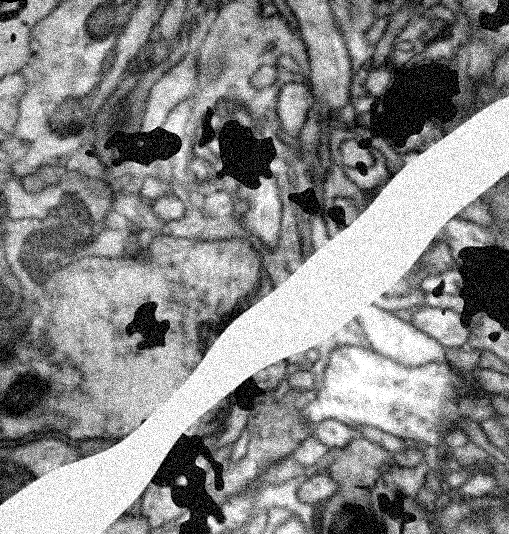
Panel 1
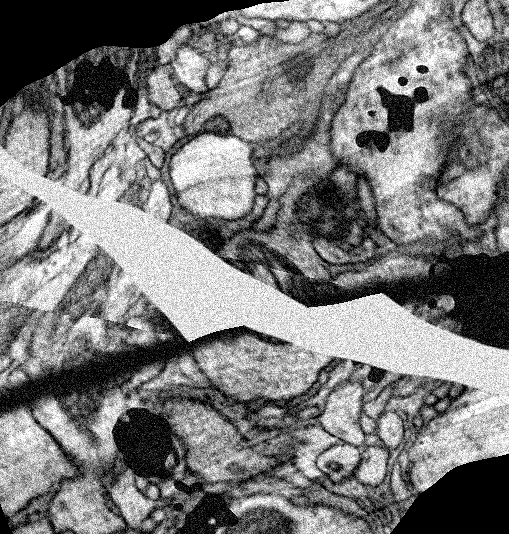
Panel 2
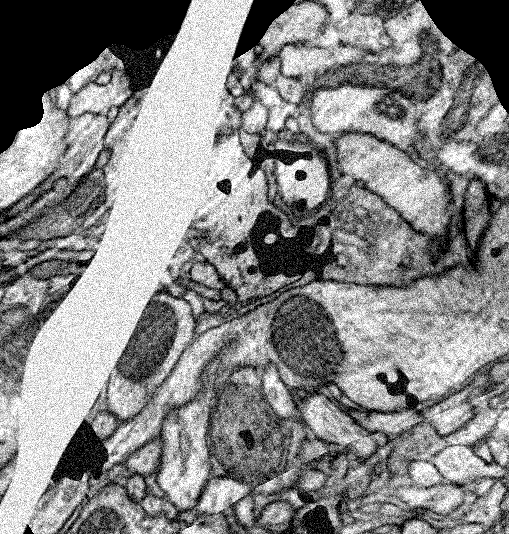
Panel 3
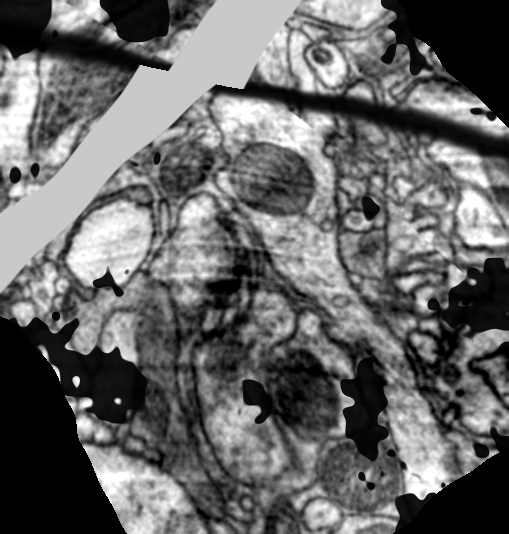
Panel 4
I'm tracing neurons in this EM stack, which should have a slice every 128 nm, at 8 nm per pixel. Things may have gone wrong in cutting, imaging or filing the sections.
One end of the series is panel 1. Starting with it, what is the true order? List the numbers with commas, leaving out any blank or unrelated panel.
1, 2, 4, 3

